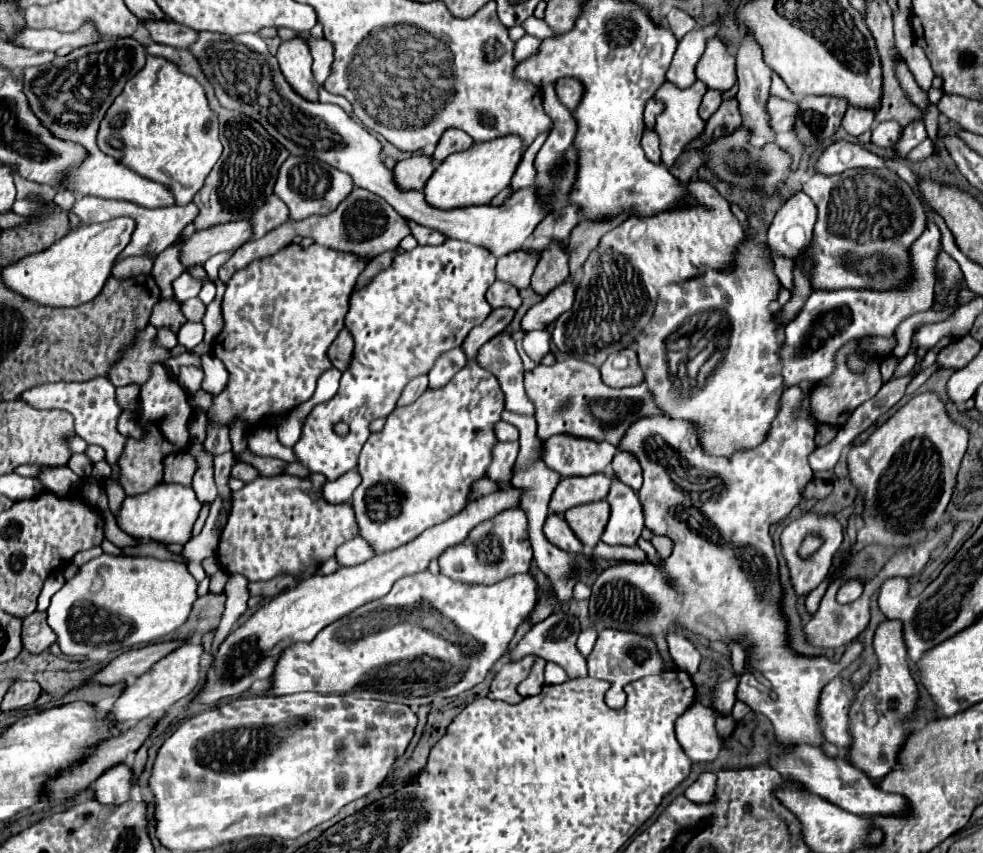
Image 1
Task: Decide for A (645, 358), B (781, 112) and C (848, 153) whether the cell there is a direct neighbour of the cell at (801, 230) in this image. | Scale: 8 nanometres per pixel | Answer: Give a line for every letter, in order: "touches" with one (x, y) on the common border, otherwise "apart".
A: touches (765, 242)
B: apart
C: apart

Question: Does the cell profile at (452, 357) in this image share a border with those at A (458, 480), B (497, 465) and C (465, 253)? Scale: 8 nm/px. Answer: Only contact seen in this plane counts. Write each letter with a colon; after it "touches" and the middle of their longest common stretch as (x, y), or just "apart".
A: touches (449, 379)
B: apart
C: touches (442, 354)

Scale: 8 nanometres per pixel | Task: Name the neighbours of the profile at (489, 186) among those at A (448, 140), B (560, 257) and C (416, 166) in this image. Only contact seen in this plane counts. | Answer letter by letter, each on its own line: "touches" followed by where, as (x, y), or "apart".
A: touches (456, 152)
B: apart
C: touches (427, 179)

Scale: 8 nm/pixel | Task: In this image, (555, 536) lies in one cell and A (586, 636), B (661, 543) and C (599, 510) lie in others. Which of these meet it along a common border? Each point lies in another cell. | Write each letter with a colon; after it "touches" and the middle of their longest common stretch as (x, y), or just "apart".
A: apart
B: apart
C: touches (574, 533)

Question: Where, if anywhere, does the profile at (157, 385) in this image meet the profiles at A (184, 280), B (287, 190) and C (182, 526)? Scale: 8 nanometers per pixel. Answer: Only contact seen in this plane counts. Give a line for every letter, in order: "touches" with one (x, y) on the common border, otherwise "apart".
A: apart
B: apart
C: touches (145, 491)

